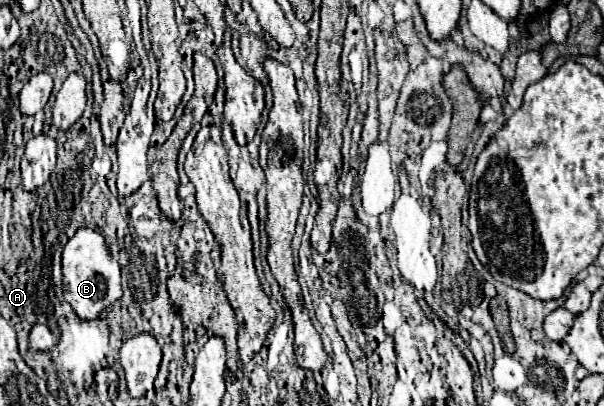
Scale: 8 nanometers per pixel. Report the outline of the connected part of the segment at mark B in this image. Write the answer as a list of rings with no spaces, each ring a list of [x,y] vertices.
[[[80,228],[64,246],[62,252],[62,276],[64,276],[64,300],[74,308],[80,320],[94,320],[100,312],[122,298],[120,266],[110,254],[106,240],[100,232]]]

